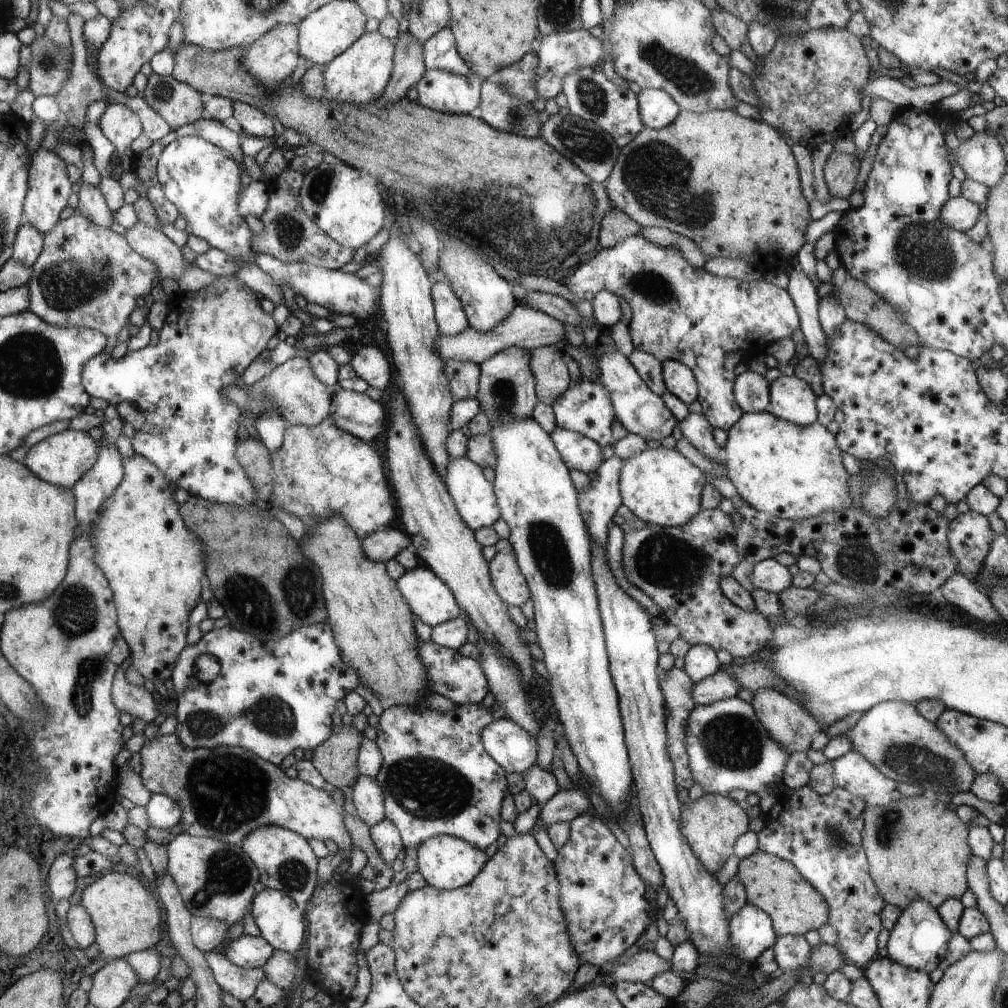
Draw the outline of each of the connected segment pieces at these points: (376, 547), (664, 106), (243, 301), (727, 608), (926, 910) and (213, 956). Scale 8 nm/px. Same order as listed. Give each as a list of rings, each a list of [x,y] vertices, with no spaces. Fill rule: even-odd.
[[[385,527],[384,530],[361,537],[365,555],[374,562],[391,561],[411,543],[411,538],[406,530]]]
[[[643,88],[637,97],[640,116],[646,127],[663,129],[682,112],[679,103],[665,90]]]
[[[236,276],[232,277],[220,277],[216,282],[201,288],[199,291],[187,292],[180,291],[174,296],[169,297],[168,309],[166,319],[160,334],[158,334],[153,340],[152,344],[146,346],[146,348],[128,351],[121,359],[115,360],[111,357],[109,351],[102,351],[96,356],[93,356],[90,360],[87,360],[82,365],[81,380],[80,383],[84,387],[84,390],[91,397],[103,398],[110,404],[118,404],[126,401],[129,404],[138,407],[145,415],[145,423],[143,427],[136,431],[131,438],[131,443],[136,454],[149,458],[159,469],[171,480],[171,483],[175,488],[184,488],[190,495],[198,496],[213,503],[228,503],[231,505],[249,507],[250,505],[257,504],[259,500],[259,494],[252,484],[252,480],[248,477],[248,474],[244,471],[244,468],[240,465],[240,462],[236,459],[236,443],[238,436],[238,427],[240,418],[240,409],[234,401],[225,398],[221,394],[221,390],[226,386],[238,386],[240,378],[243,378],[244,371],[256,356],[260,356],[266,346],[268,346],[268,340],[277,334],[278,328],[272,320],[272,316],[268,316],[266,312],[262,312],[260,308],[260,296],[258,296],[251,288],[248,288],[244,283],[240,282]]]
[[[623,504],[619,506],[614,522],[624,533],[622,547],[622,566],[627,580],[650,598],[662,610],[668,624],[680,629],[681,637],[691,645],[708,645],[716,652],[727,650],[736,656],[754,656],[759,654],[773,638],[771,619],[762,614],[749,613],[731,601],[721,589],[721,581],[730,577],[734,566],[742,560],[737,547],[737,531],[731,516],[721,509],[703,509],[684,526],[661,527],[644,522],[639,516]]]
[[[912,901],[904,910],[901,910],[895,925],[890,929],[886,945],[887,956],[909,969],[931,973],[942,962],[942,958],[945,958],[947,944],[952,935],[952,930],[943,921],[937,908],[926,901]]]
[[[210,951],[205,954],[207,965],[211,968],[222,992],[247,1001],[255,994],[257,986],[267,979],[264,967],[243,969],[233,965],[222,953]]]

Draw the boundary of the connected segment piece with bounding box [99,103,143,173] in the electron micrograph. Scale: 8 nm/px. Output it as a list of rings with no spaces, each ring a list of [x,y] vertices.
[[[110,103],[102,113],[99,127],[104,136],[112,141],[121,160],[124,172],[134,172],[131,142],[143,132],[142,121],[131,108],[120,103]]]

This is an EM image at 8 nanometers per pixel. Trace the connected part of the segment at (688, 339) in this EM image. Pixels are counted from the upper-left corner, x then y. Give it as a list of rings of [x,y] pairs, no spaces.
[[[641,234],[629,236],[620,244],[601,251],[589,263],[578,264],[578,268],[564,277],[562,284],[574,294],[581,295],[592,291],[610,291],[617,294],[630,311],[629,335],[634,348],[655,356],[661,363],[678,361],[689,366],[699,385],[702,414],[714,428],[728,432],[743,416],[743,409],[735,401],[734,368],[756,353],[766,349],[798,329],[799,318],[795,301],[786,289],[773,285],[763,279],[759,281],[740,281],[710,274],[704,267],[695,267],[672,247],[662,247],[652,243]]]

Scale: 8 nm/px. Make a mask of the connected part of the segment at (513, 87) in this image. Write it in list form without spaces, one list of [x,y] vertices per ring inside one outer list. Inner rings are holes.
[[[537,53],[527,54],[522,61],[500,71],[499,83],[510,94],[532,103],[539,97],[535,83],[538,65]]]

